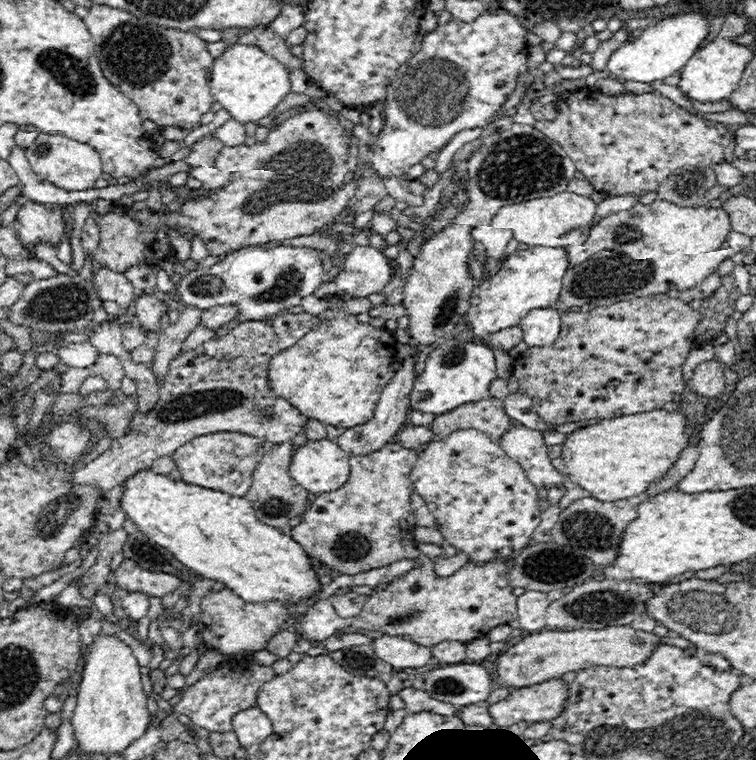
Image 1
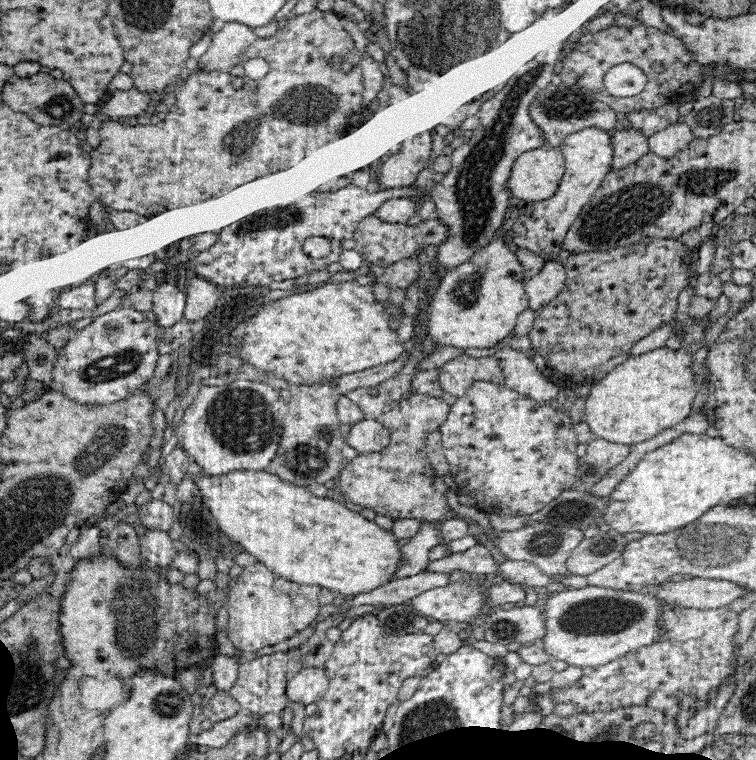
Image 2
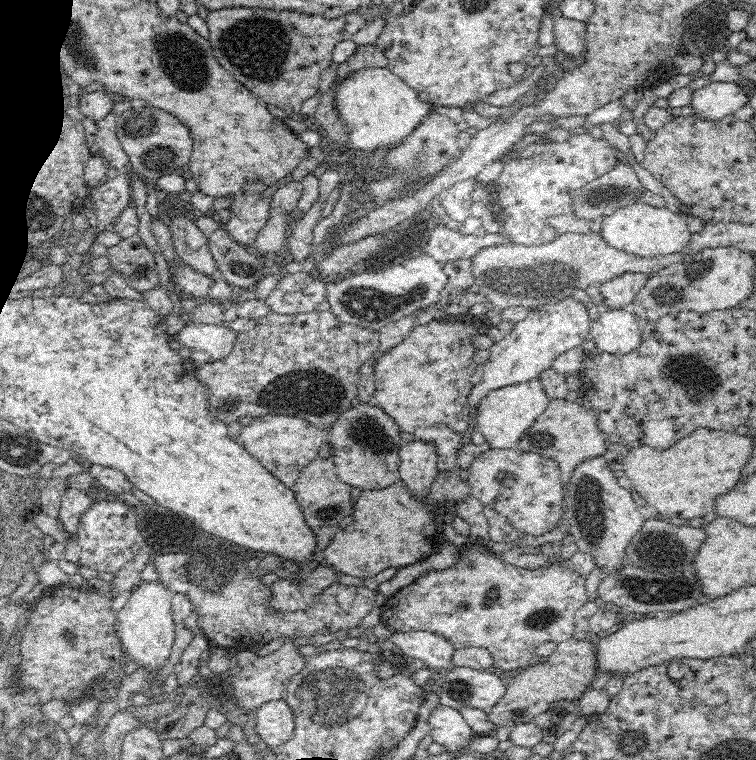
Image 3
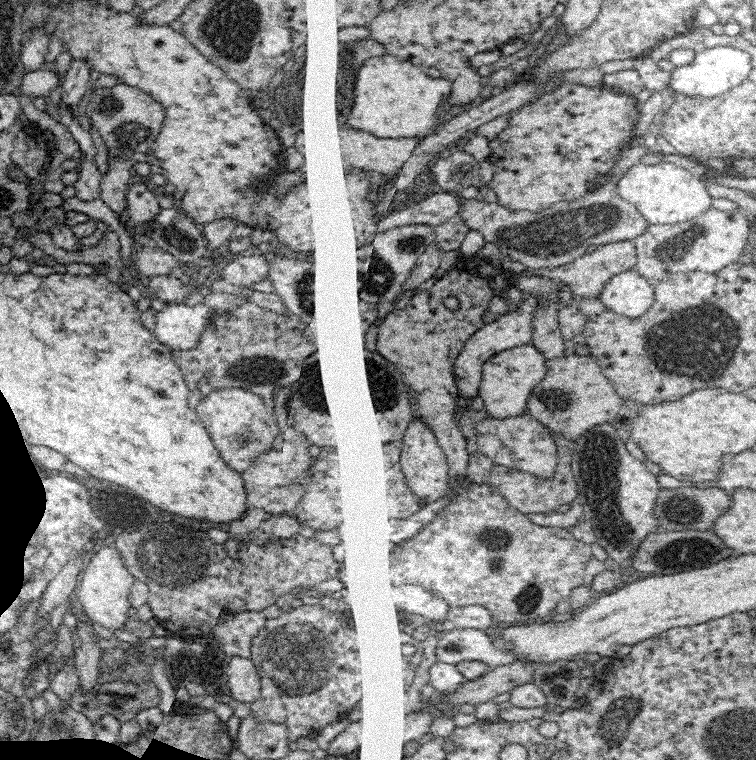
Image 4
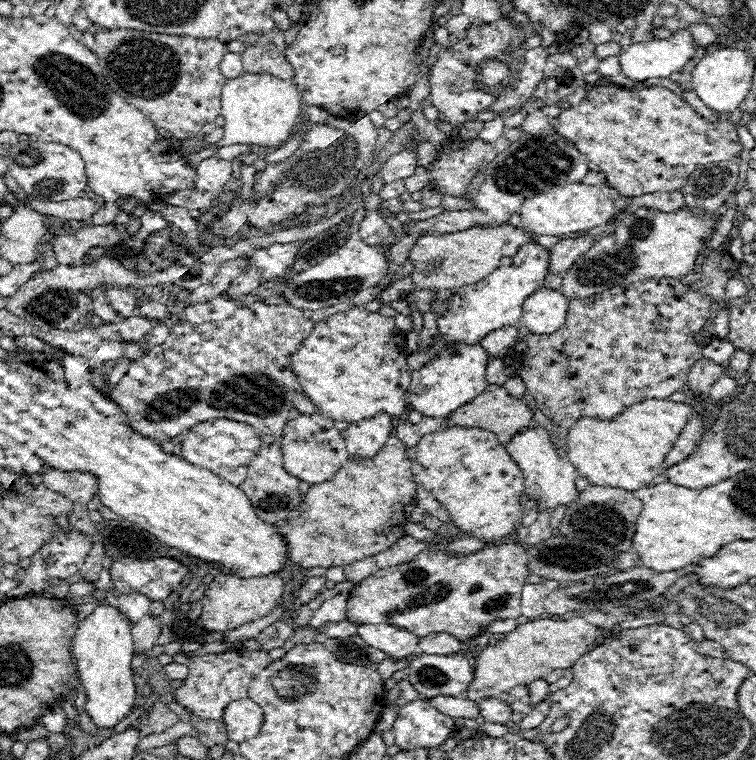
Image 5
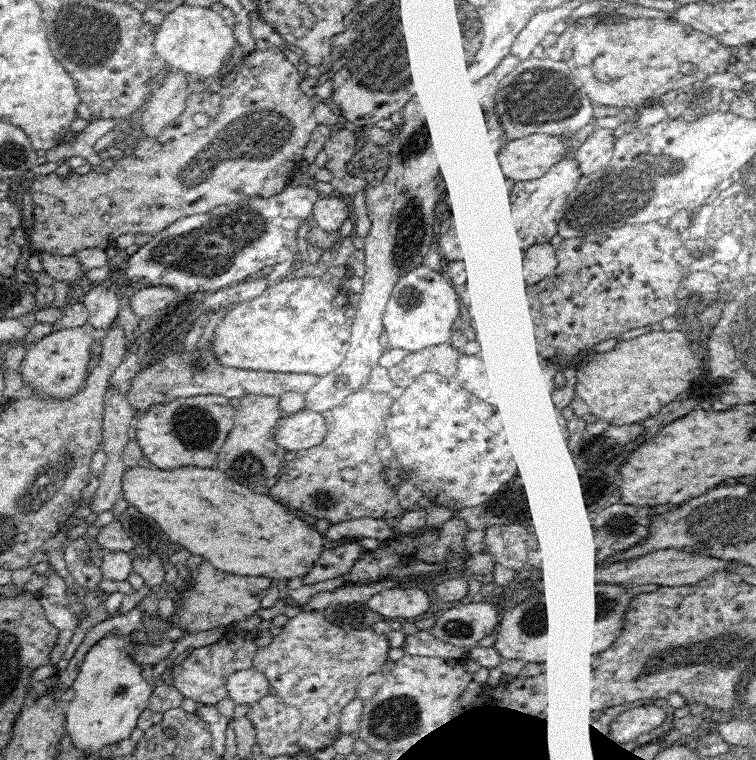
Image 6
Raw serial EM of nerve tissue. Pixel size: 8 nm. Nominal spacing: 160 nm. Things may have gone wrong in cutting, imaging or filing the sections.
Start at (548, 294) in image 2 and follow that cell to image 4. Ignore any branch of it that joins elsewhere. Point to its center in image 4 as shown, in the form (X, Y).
(629, 293)

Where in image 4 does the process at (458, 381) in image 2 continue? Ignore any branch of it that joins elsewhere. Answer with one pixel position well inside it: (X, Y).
(577, 395)

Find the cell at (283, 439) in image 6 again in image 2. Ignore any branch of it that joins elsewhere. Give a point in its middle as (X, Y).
(368, 436)

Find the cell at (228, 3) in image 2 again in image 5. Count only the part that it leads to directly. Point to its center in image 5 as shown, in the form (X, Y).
(262, 111)

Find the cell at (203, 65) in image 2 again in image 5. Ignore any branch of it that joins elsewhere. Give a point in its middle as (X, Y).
(213, 174)

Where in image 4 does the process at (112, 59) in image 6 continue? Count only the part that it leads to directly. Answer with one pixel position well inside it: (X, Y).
(226, 24)

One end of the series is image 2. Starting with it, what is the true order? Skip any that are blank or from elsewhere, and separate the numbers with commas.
2, 6, 1, 5, 3, 4

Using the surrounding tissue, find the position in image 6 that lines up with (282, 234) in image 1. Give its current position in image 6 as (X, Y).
(237, 197)

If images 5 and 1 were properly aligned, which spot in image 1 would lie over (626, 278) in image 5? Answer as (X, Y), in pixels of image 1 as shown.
(628, 289)

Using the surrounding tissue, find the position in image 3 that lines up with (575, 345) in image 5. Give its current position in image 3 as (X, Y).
(640, 369)

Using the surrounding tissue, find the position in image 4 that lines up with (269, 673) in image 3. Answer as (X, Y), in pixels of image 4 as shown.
(239, 628)

